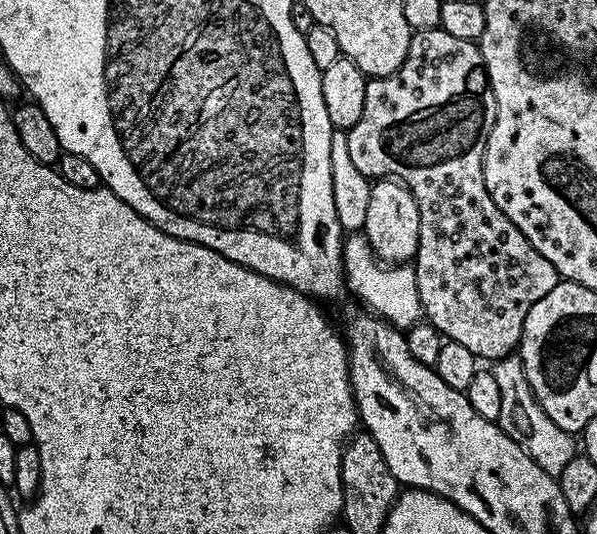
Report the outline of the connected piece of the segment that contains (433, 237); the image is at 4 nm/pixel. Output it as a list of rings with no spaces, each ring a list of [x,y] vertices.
[[[429,29],[420,31],[411,36],[408,43],[408,55],[404,63],[396,72],[387,77],[371,77],[367,80],[364,91],[364,111],[360,119],[348,130],[346,137],[348,143],[349,158],[352,164],[360,171],[360,174],[369,179],[393,179],[402,182],[412,191],[412,199],[416,199],[416,207],[420,211],[420,239],[418,240],[418,256],[416,258],[416,287],[418,298],[422,304],[425,320],[433,325],[447,341],[455,341],[468,351],[472,351],[475,357],[485,359],[490,363],[500,360],[501,357],[509,357],[519,348],[522,339],[524,319],[536,303],[536,299],[544,299],[552,287],[556,287],[560,280],[556,267],[528,243],[528,239],[517,229],[507,217],[496,207],[492,195],[488,195],[488,187],[484,183],[484,147],[488,135],[492,131],[492,123],[496,121],[496,99],[492,95],[490,81],[486,77],[486,69],[482,66],[482,52],[478,50],[475,42],[468,39],[456,39],[456,35],[448,35],[443,29]]]

